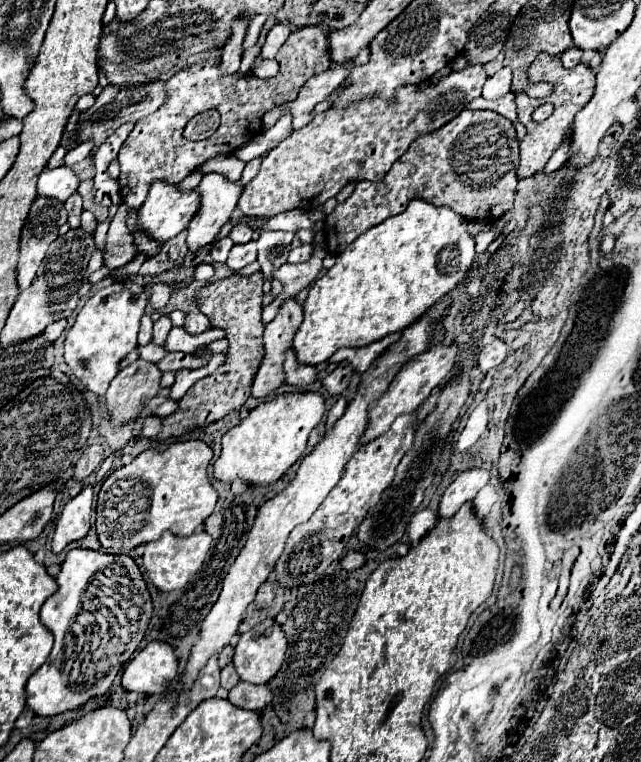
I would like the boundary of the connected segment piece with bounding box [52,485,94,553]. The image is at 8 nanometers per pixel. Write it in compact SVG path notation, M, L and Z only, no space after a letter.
M84 487L74 499L70 499L56 523L56 531L52 537L52 551L60 553L68 543L86 537L90 529L92 515L92 487Z

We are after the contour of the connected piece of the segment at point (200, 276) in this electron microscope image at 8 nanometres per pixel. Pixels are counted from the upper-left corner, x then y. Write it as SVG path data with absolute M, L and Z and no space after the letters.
M198 263L198 267L196 267L196 271L194 271L194 275L187 282L191 281L202 281L202 283L208 283L208 281L212 281L212 277L214 277L214 267L210 265L210 263Z

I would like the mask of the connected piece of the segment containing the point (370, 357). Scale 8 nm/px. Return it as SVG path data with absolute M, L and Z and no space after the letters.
M392 333L392 335L388 335L388 337L380 339L380 341L374 341L374 343L366 345L366 347L360 347L360 349L350 349L350 347L348 349L338 349L328 361L338 363L342 359L348 359L354 365L354 369L358 373L362 373L362 371L368 369L370 361L374 361L382 353L382 349L386 349L386 345L398 341L398 337L400 337L400 333Z

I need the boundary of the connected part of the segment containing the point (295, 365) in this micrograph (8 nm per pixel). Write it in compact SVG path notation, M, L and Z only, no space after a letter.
M286 349L284 375L286 375L286 383L302 387L302 385L308 385L308 383L312 383L316 379L316 369L312 365L298 363L294 349Z

